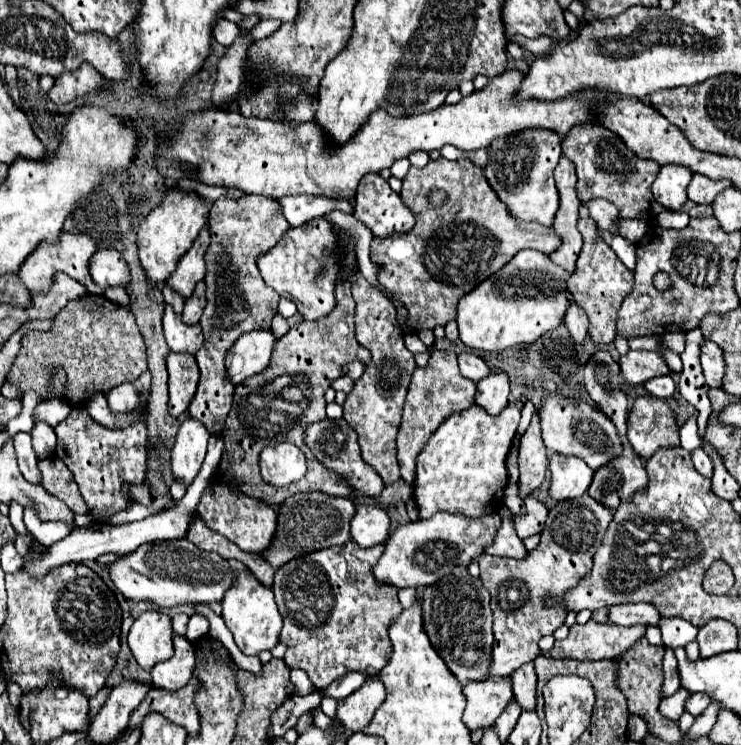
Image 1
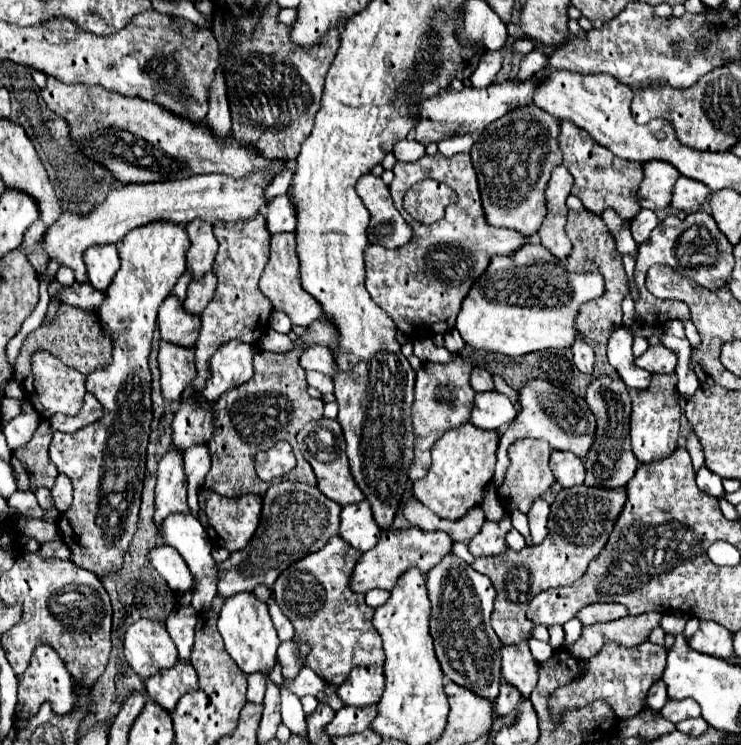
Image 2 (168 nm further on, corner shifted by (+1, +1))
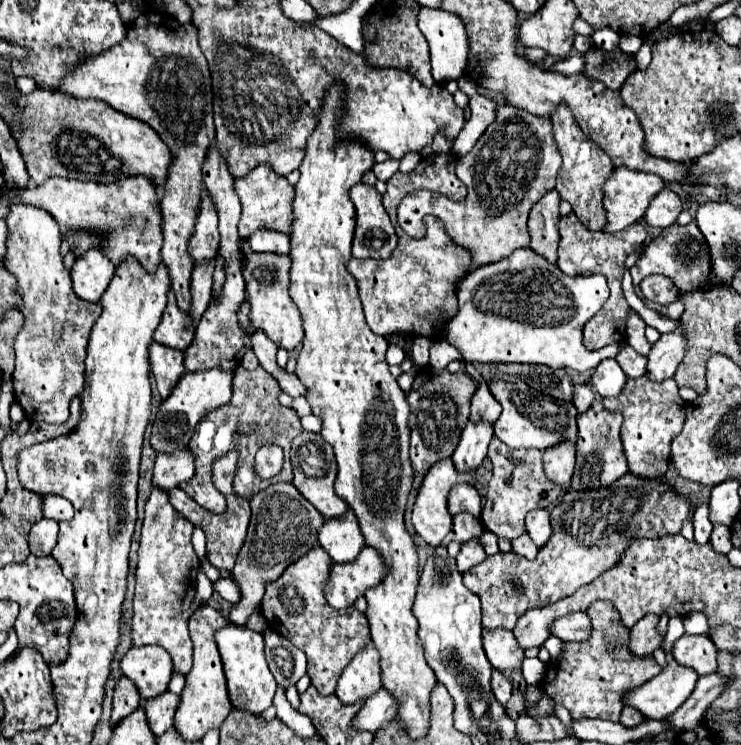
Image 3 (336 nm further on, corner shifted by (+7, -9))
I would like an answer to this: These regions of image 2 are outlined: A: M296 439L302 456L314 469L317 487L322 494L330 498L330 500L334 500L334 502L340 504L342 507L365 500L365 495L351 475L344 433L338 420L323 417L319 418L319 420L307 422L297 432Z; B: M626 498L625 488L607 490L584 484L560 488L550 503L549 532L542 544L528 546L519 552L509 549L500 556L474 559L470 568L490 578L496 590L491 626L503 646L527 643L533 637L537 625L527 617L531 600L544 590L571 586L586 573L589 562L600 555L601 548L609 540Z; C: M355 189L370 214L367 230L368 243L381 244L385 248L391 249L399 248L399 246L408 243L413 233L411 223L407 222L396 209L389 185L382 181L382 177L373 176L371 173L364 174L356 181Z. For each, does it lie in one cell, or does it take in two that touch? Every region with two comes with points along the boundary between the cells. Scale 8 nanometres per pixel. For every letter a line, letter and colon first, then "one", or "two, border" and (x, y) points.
A: one
B: one
C: one

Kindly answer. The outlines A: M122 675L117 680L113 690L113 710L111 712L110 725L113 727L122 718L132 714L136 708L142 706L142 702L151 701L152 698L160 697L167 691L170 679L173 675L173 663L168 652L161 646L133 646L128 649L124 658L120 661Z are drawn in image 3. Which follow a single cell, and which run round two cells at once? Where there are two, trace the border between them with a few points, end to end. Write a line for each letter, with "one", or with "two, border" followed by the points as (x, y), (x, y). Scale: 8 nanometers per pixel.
A: two, border (123, 676), (125, 675), (135, 685), (143, 701)

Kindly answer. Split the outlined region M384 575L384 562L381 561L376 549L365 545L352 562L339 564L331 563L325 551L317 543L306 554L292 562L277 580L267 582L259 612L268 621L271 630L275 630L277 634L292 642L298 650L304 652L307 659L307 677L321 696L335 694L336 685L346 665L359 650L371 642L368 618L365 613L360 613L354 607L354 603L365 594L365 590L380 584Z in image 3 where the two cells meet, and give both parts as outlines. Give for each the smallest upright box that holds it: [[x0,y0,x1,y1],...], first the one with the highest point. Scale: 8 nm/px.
[[259,543,371,696],[324,546,384,610]]

